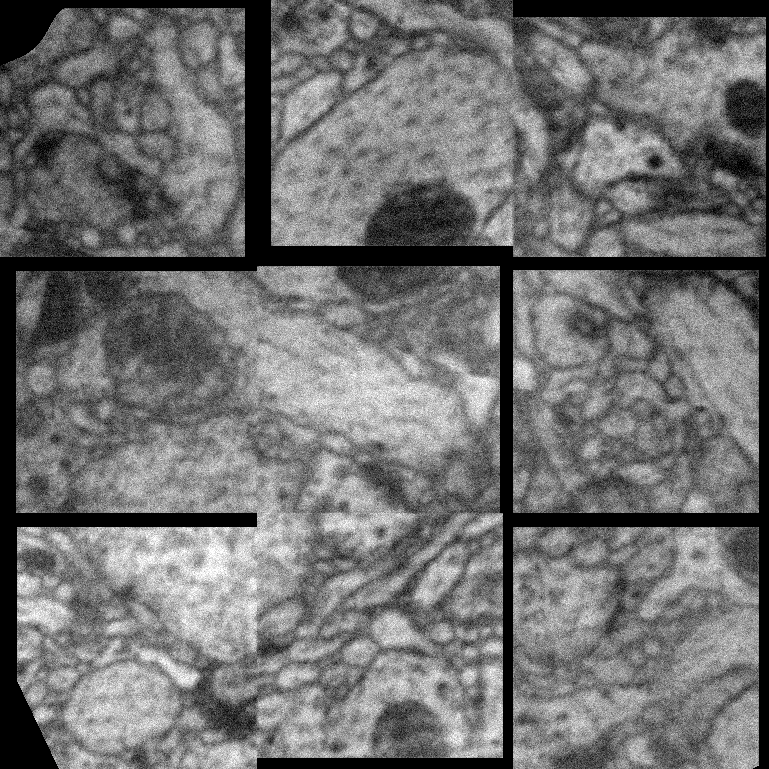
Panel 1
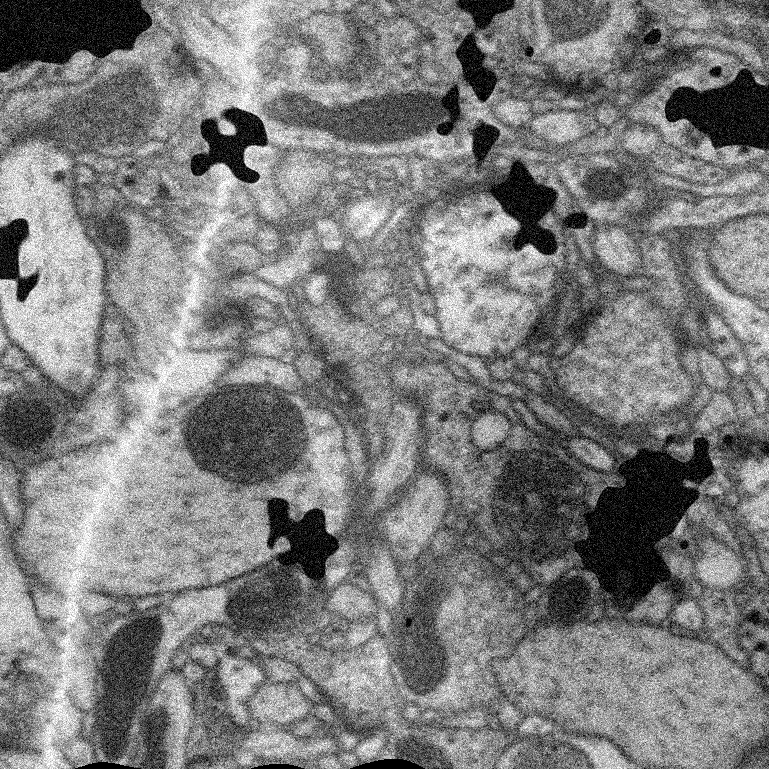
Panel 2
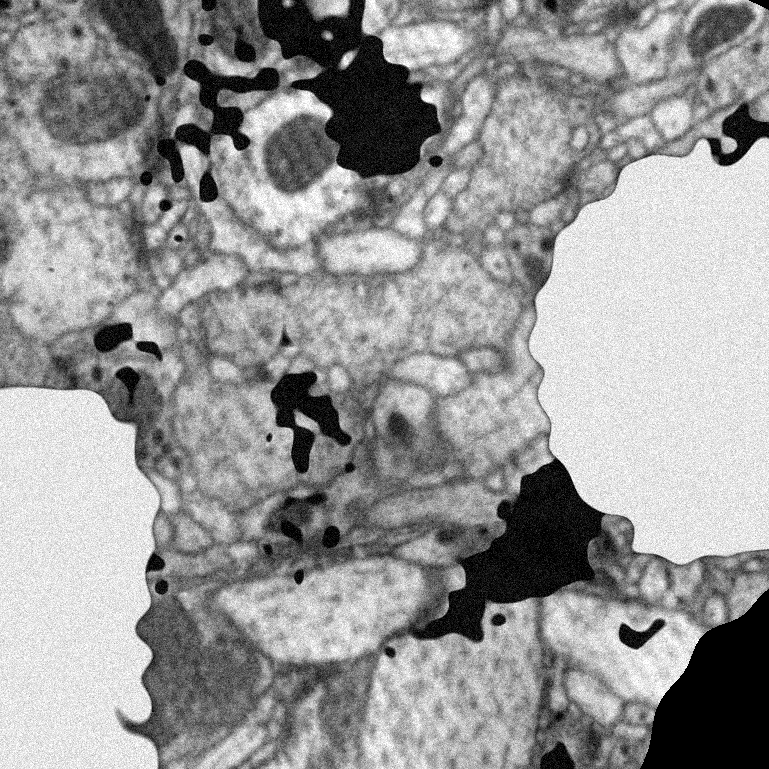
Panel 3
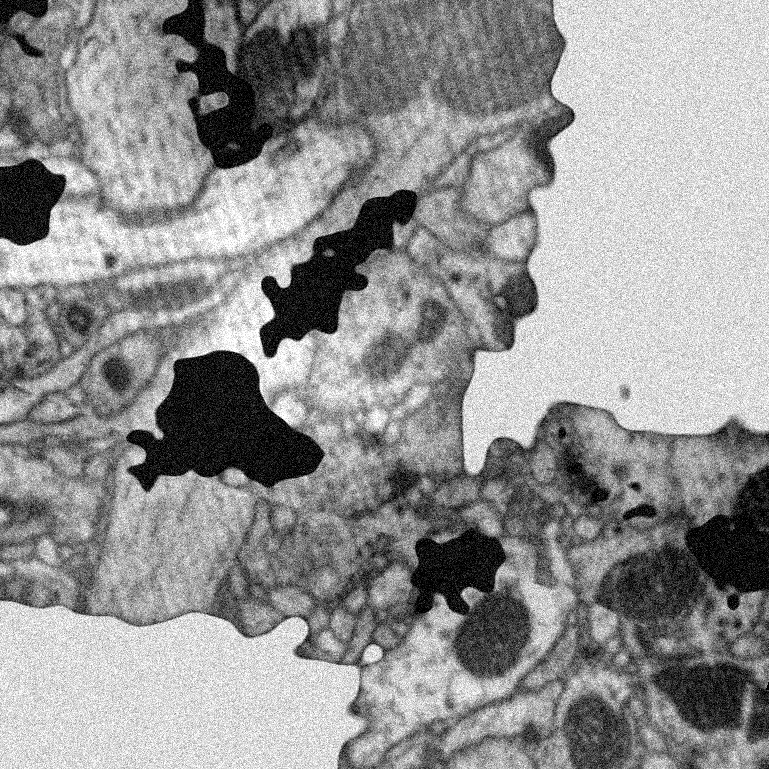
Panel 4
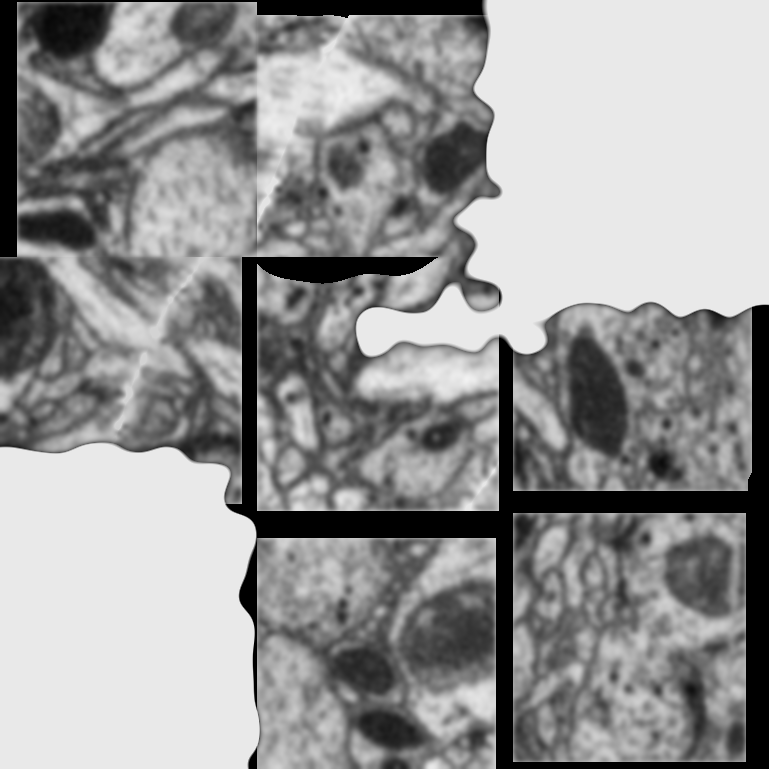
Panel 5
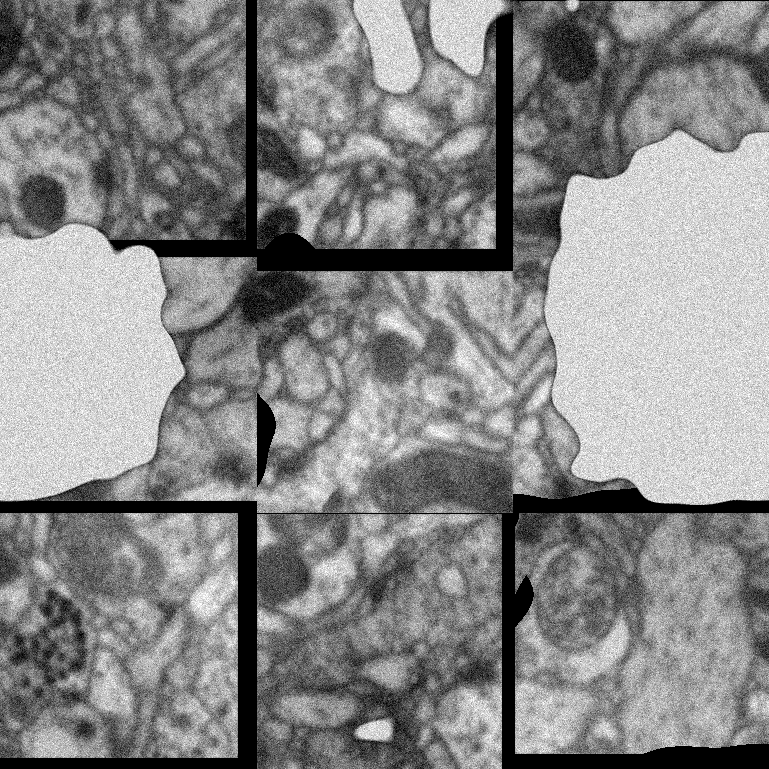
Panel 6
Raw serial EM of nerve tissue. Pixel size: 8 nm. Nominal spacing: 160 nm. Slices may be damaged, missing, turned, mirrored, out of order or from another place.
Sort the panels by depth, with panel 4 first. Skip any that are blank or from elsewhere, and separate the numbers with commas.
4, 3, 6, 2, 5, 1

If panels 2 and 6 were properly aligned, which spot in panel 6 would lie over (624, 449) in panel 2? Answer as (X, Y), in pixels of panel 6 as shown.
(368, 105)

